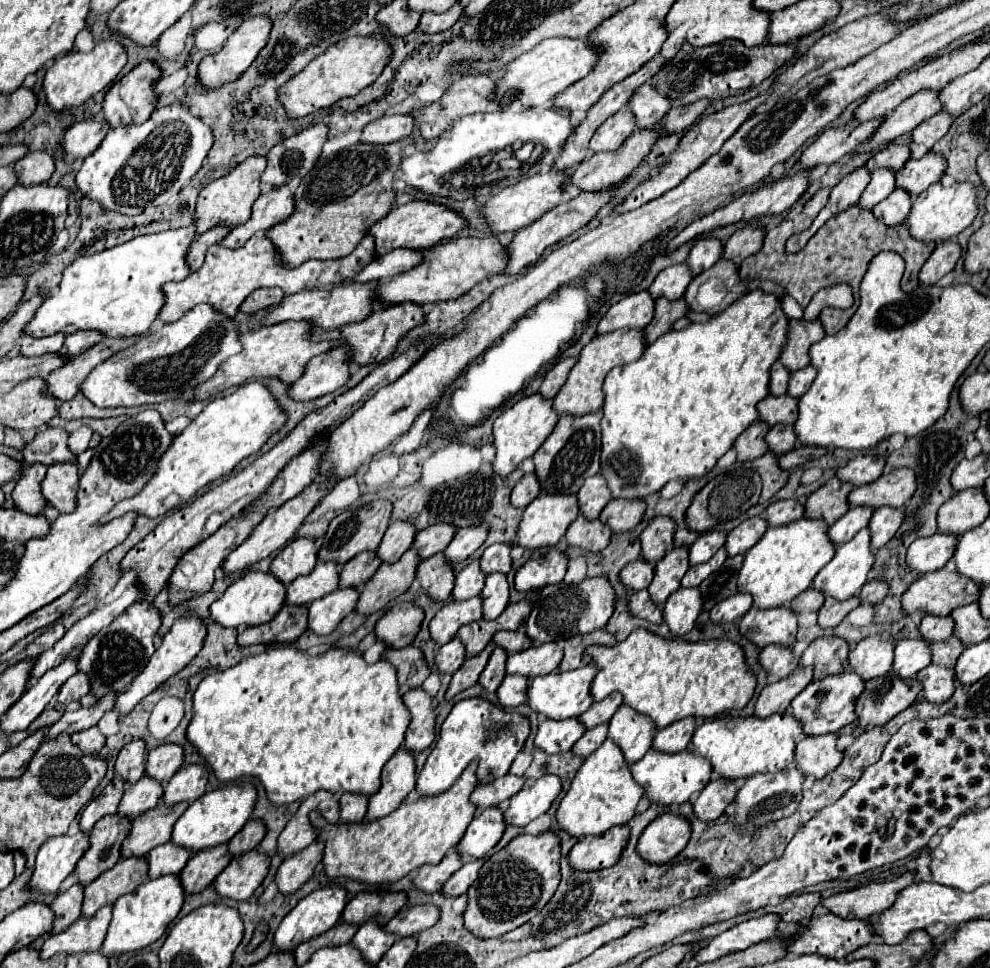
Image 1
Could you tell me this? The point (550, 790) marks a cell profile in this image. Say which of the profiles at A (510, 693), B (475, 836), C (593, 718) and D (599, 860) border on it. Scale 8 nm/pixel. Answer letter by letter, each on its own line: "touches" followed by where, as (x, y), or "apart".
A: apart
B: touches (503, 818)
C: apart
D: apart

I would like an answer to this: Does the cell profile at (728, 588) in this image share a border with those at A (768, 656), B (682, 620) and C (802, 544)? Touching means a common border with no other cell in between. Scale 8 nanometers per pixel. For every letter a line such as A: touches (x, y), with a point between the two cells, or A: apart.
A: apart
B: touches (701, 598)
C: touches (737, 573)

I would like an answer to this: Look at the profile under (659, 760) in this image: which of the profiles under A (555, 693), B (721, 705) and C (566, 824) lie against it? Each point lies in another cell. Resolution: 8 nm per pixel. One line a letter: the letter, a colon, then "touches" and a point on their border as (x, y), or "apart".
A: apart
B: apart
C: touches (636, 781)

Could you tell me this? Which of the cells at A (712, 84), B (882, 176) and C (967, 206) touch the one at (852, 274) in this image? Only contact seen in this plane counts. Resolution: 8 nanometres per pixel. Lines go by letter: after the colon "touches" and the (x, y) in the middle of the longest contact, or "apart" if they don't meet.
A: apart
B: touches (861, 209)
C: touches (914, 237)

